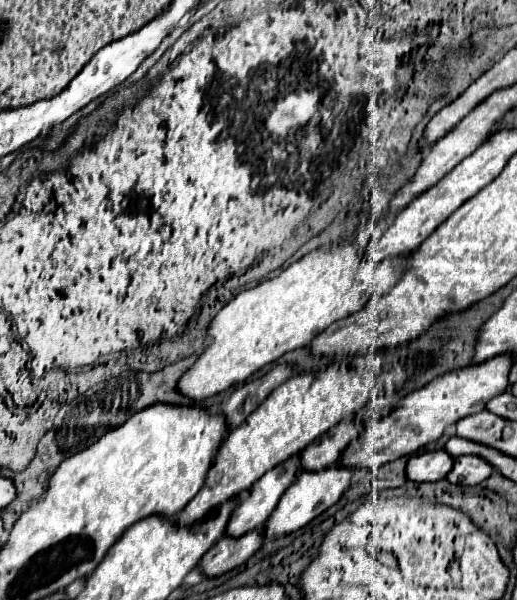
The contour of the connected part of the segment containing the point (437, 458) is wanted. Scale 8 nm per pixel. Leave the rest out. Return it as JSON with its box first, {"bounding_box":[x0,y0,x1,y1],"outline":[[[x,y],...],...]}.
{"bounding_box":[405,449,453,483],"outline":[[[443,449],[411,455],[407,461],[407,469],[405,469],[407,481],[415,481],[415,483],[441,481],[451,471],[451,465],[453,465],[453,459],[447,457]]]}

